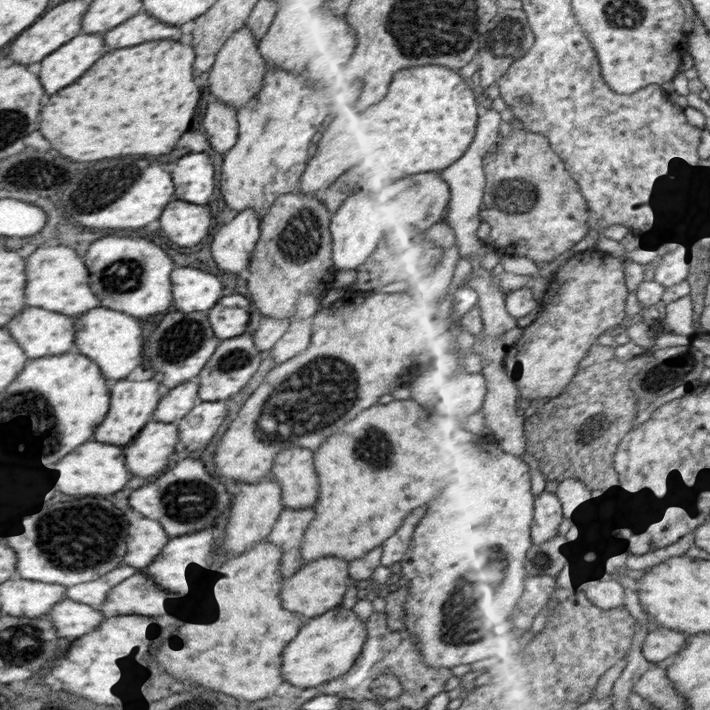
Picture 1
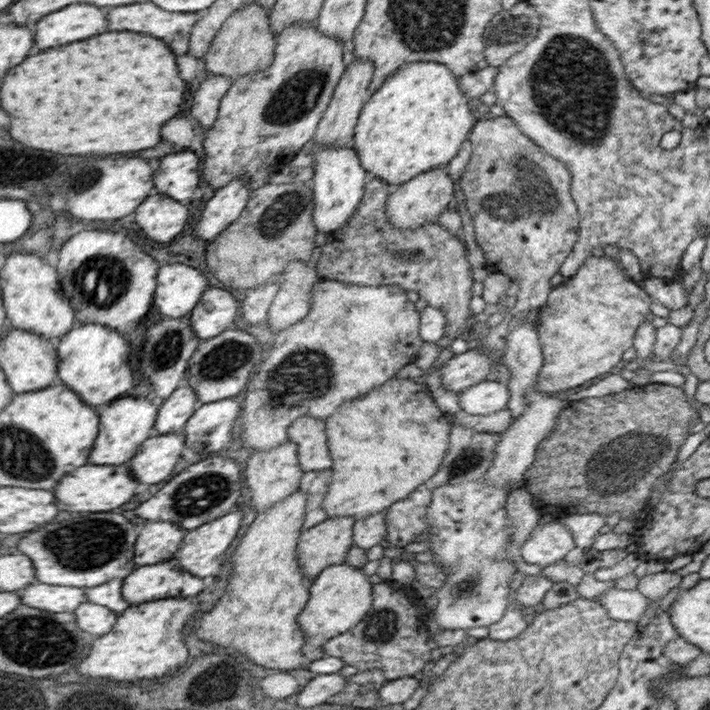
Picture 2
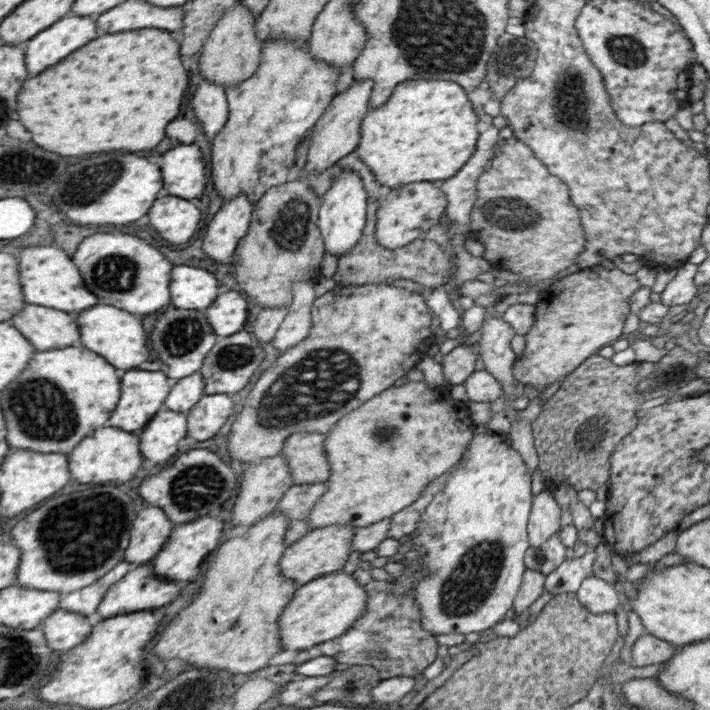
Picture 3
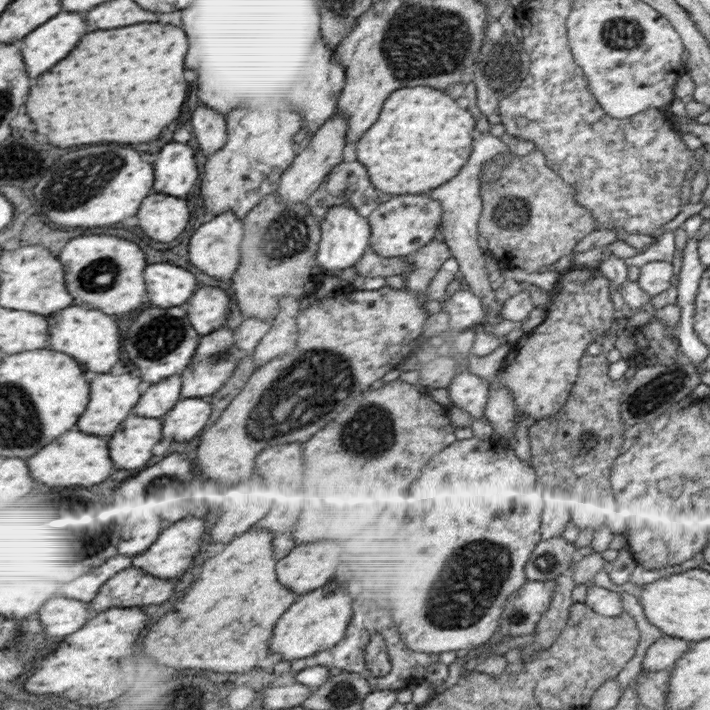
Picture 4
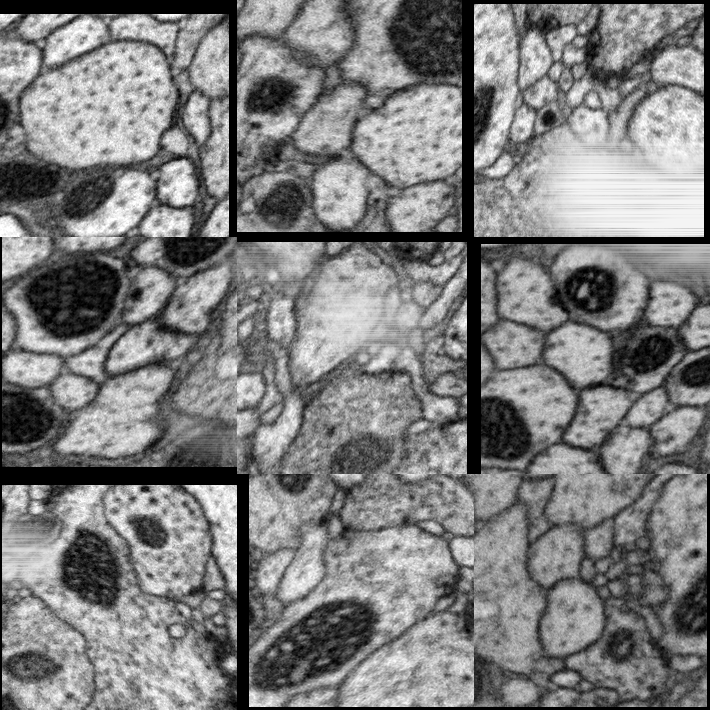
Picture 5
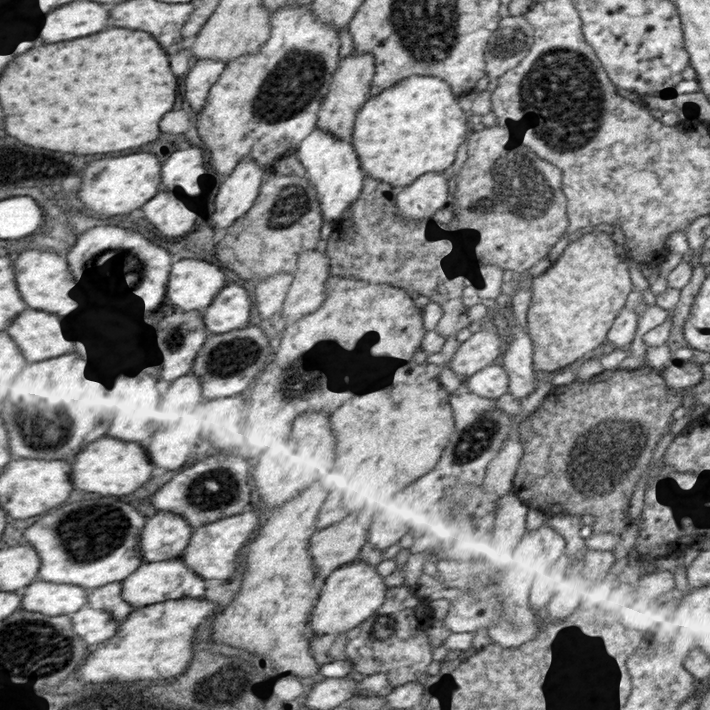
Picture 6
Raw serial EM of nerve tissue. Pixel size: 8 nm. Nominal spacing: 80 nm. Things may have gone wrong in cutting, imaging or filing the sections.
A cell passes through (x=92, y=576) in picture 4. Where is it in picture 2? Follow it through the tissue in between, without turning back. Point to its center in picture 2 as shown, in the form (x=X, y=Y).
(x=109, y=595)

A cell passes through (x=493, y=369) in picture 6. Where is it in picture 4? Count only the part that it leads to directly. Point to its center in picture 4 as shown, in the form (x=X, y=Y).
(x=468, y=391)

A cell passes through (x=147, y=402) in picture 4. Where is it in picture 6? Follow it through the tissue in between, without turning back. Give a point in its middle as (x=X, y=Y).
(x=182, y=398)

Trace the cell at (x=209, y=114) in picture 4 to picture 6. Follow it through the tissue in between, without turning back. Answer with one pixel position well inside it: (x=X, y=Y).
(x=205, y=75)

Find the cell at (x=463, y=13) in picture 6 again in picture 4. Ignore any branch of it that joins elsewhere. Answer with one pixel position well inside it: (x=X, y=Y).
(x=407, y=40)

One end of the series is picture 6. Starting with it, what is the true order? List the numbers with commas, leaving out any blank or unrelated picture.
6, 2, 5, 3, 1, 4

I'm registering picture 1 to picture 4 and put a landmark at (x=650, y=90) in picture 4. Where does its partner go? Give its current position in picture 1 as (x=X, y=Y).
(x=652, y=67)

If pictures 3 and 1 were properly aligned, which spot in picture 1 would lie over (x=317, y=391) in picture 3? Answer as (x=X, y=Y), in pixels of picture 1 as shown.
(x=315, y=398)

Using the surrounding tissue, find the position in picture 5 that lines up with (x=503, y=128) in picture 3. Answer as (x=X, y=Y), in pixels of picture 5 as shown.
(x=23, y=591)

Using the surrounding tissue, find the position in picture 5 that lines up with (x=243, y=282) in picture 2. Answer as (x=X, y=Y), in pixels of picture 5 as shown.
(x=262, y=537)

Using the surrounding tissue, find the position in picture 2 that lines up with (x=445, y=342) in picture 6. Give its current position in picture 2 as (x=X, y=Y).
(x=442, y=353)

